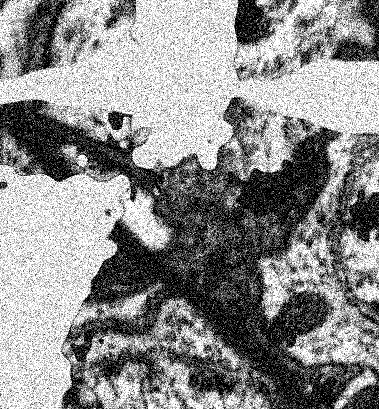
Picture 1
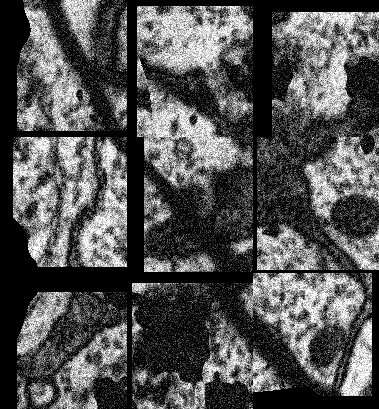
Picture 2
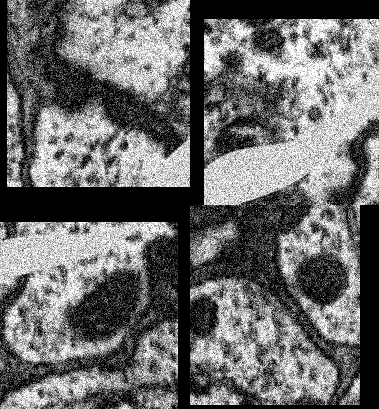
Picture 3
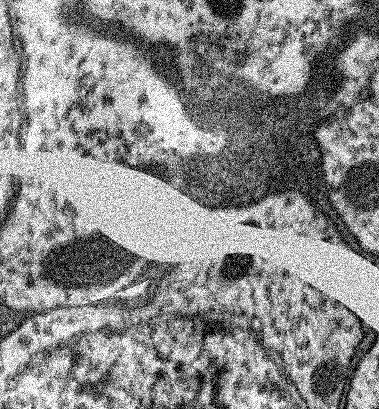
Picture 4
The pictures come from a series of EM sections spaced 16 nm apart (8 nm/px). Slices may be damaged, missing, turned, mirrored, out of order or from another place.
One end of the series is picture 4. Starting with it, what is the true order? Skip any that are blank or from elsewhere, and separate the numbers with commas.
4, 2, 1, 3

